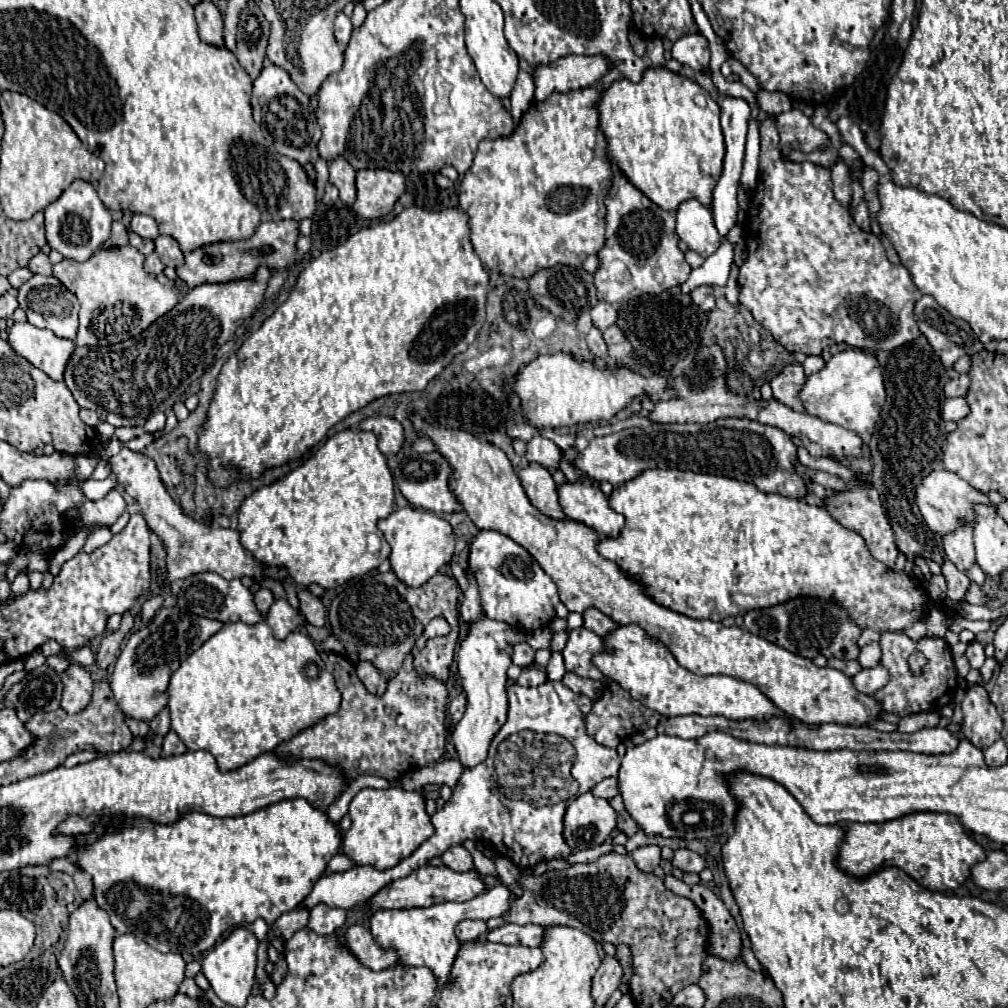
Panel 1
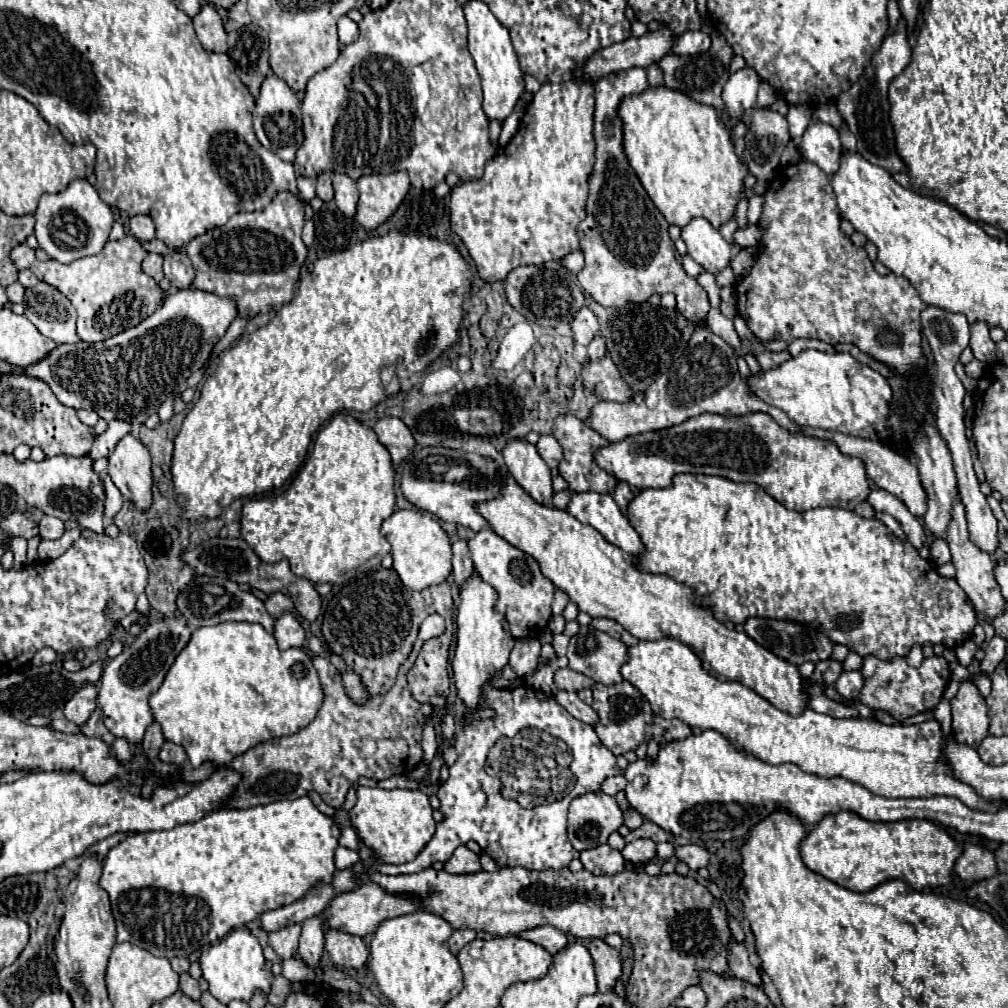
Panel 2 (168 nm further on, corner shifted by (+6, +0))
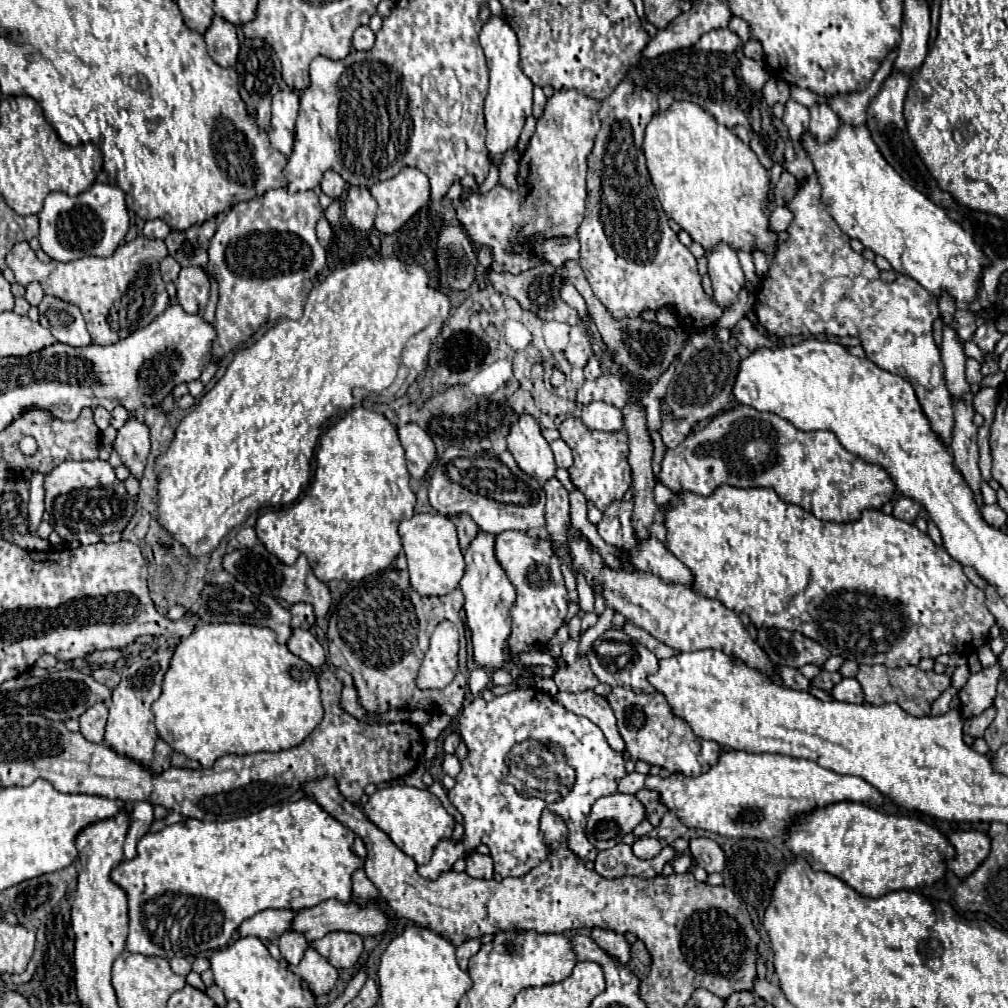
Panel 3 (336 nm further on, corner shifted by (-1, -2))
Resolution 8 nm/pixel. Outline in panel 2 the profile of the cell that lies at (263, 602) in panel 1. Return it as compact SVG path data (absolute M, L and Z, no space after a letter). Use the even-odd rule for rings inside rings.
M280 592L270 594L270 596L266 598L264 606L266 606L266 610L268 610L268 614L270 614L272 618L278 618L278 616L280 616L284 610L290 610L294 616L298 616L298 612L296 612L296 608L294 608L292 600L290 600L288 596L280 594Z

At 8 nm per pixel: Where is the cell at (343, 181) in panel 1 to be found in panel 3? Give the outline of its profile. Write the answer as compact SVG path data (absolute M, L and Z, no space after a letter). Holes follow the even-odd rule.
M349 186L345 194L345 216L357 230L371 230L377 216L377 202L369 188Z

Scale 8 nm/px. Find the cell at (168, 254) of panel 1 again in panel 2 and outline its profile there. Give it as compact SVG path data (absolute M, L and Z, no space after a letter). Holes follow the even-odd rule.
M176 250L168 256L164 256L164 276L172 282L174 288L190 286L190 282L194 278L194 270L192 270L192 264L184 250Z

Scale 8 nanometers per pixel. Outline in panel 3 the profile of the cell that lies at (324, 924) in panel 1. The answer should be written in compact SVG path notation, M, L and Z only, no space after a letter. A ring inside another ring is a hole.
M309 948L305 952L299 966L289 965L288 970L295 972L297 976L301 976L301 980L305 980L307 988L315 996L329 994L335 988L335 982L339 978L337 970L313 948Z

